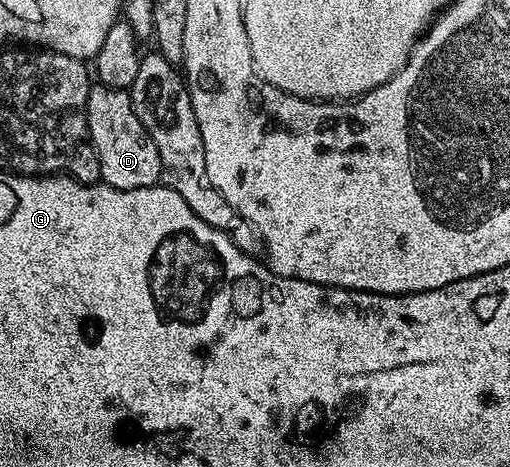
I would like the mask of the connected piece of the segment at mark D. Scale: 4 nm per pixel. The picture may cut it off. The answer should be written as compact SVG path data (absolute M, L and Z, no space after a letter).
M90 87L85 113L89 140L99 158L99 170L104 183L119 190L139 190L154 187L160 181L159 150L155 150L155 142L149 140L143 122L139 122L126 89Z

